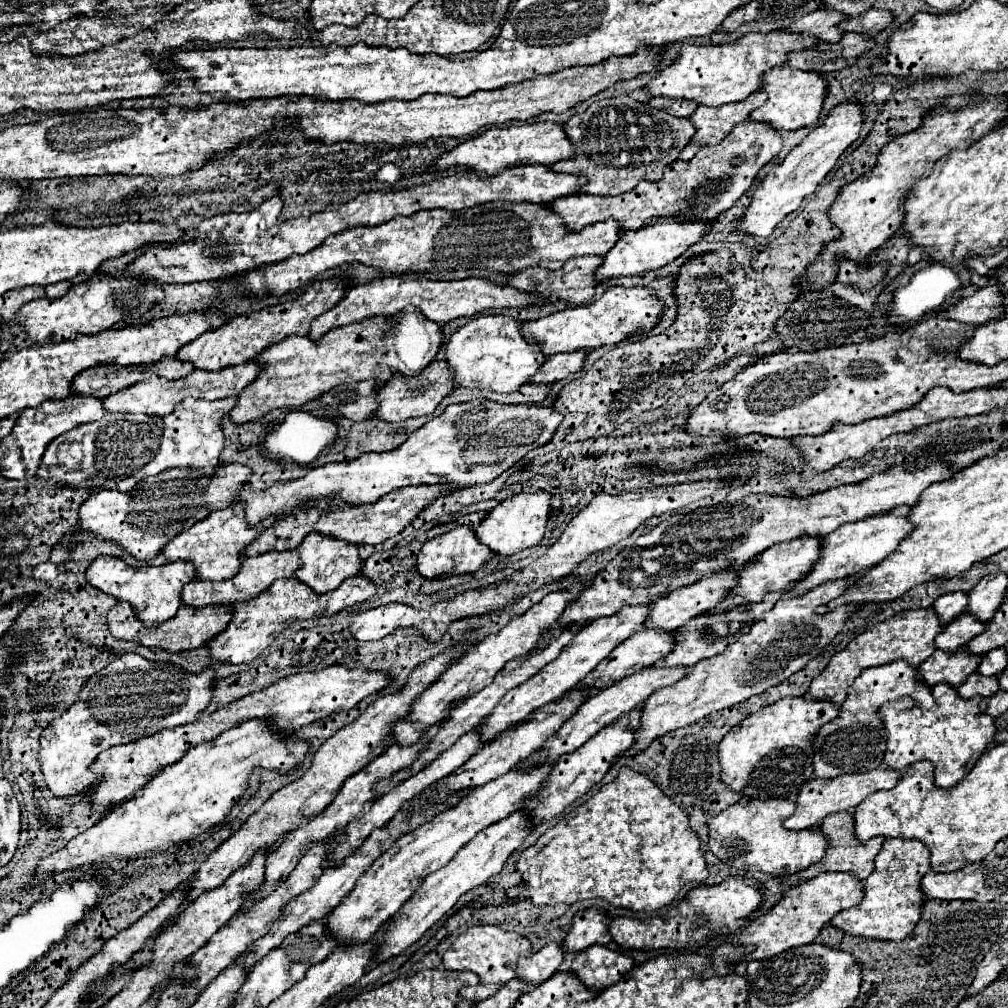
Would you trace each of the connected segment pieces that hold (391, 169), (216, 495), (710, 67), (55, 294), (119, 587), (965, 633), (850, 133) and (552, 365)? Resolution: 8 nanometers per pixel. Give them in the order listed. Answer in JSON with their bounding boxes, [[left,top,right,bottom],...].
[[372,164,406,186],[78,464,250,560],[644,30,816,108],[44,282,72,298],[86,556,194,626],[934,614,986,652],[742,102,862,238],[530,352,586,384]]

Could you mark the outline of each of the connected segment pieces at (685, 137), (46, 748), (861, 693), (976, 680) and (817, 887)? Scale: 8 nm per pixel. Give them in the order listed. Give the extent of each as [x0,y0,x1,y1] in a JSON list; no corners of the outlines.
[[552,94,694,194],[38,674,128,798],[814,662,934,778],[956,674,998,698],[738,872,862,960]]

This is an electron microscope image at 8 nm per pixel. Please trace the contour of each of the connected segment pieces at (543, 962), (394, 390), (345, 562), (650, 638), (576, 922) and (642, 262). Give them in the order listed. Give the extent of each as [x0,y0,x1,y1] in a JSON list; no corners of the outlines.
[[516,942,564,986],[374,360,454,422],[294,534,362,594],[578,630,676,688],[562,908,612,952],[596,218,706,280]]

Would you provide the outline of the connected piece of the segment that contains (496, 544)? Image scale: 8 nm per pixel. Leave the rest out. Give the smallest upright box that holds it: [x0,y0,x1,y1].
[474,490,552,556]

